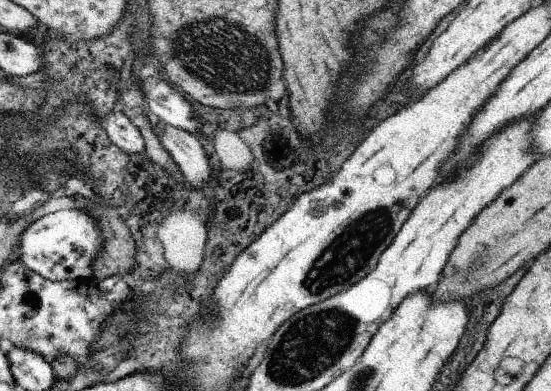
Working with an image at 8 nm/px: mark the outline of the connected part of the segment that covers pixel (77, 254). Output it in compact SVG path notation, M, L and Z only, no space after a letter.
M64 209L33 221L20 237L21 262L50 281L83 280L93 277L92 264L103 246L98 220L83 209Z

